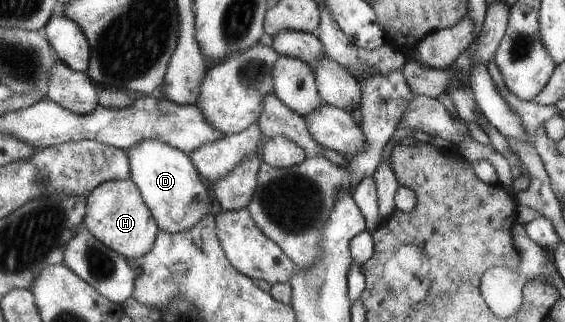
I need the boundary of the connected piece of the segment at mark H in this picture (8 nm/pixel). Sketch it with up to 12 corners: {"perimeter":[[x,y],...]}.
{"perimeter":[[130,178],[99,184],[82,223],[126,260],[159,227]]}

